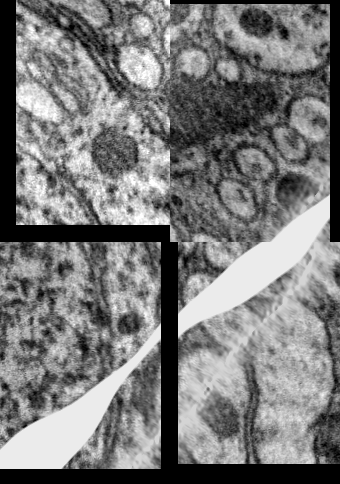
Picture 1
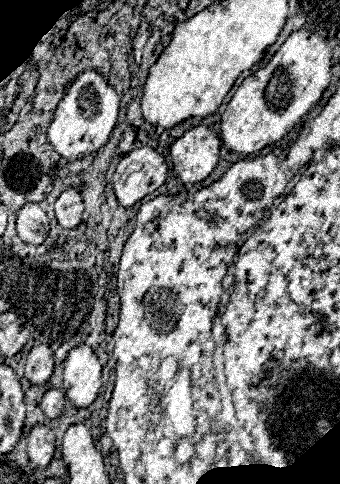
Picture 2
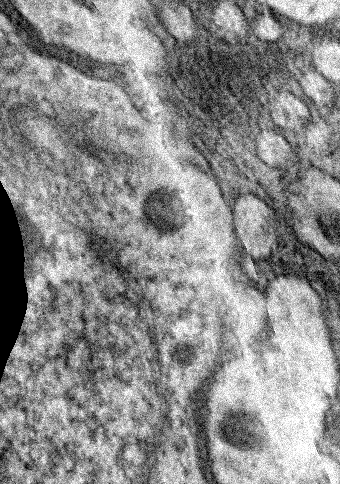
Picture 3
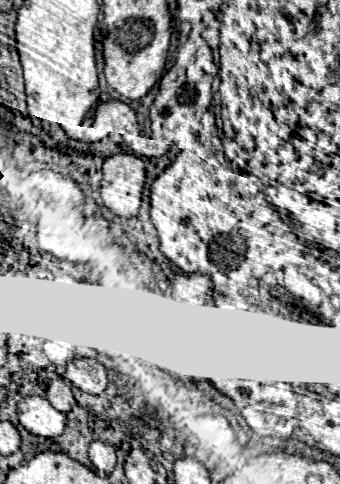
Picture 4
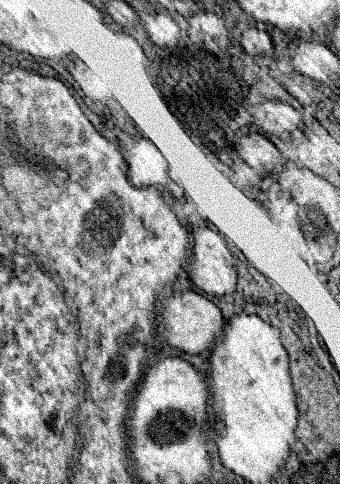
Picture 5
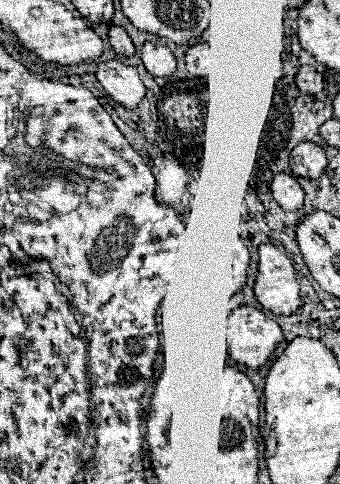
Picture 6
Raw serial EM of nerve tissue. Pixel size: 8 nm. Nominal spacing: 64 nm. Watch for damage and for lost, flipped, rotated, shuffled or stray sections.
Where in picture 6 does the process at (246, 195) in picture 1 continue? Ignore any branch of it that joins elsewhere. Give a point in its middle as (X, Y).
(289, 195)

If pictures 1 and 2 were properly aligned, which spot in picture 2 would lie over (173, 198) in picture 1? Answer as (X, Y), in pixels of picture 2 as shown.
(115, 236)

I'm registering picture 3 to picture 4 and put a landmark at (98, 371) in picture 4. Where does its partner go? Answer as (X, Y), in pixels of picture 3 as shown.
(276, 113)

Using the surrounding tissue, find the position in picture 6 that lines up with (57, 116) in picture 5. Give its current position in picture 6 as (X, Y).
(84, 124)

